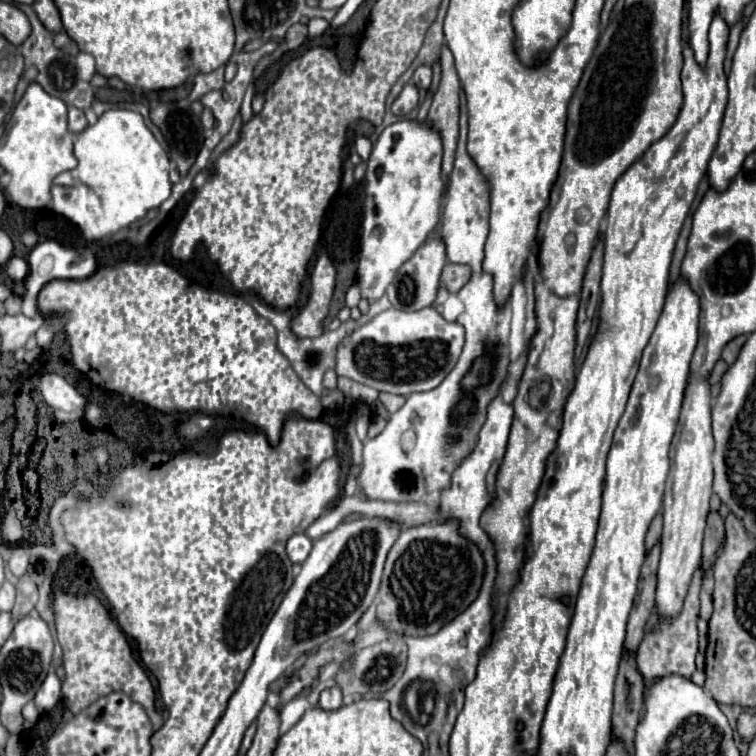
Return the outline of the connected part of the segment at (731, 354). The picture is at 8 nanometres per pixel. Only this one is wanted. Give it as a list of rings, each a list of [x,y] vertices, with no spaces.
[[[738,336],[738,338],[734,338],[734,340],[724,348],[724,352],[722,352],[722,360],[724,360],[728,366],[732,366],[732,364],[736,362],[738,352],[740,352],[740,348],[744,346],[744,342],[746,342],[746,336]]]

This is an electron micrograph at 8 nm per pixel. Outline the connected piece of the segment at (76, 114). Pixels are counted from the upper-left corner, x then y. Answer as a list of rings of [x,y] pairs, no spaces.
[[[68,108],[68,130],[74,132],[74,134],[78,134],[78,132],[82,132],[86,126],[88,126],[88,122],[86,122],[86,118],[84,118],[84,112],[78,110],[78,108]]]

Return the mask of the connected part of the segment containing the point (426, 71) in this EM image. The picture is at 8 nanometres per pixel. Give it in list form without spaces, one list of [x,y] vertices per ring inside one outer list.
[[[420,66],[420,68],[416,68],[412,80],[414,80],[416,88],[428,90],[428,88],[430,88],[430,82],[432,82],[432,68],[430,68],[430,66]]]

